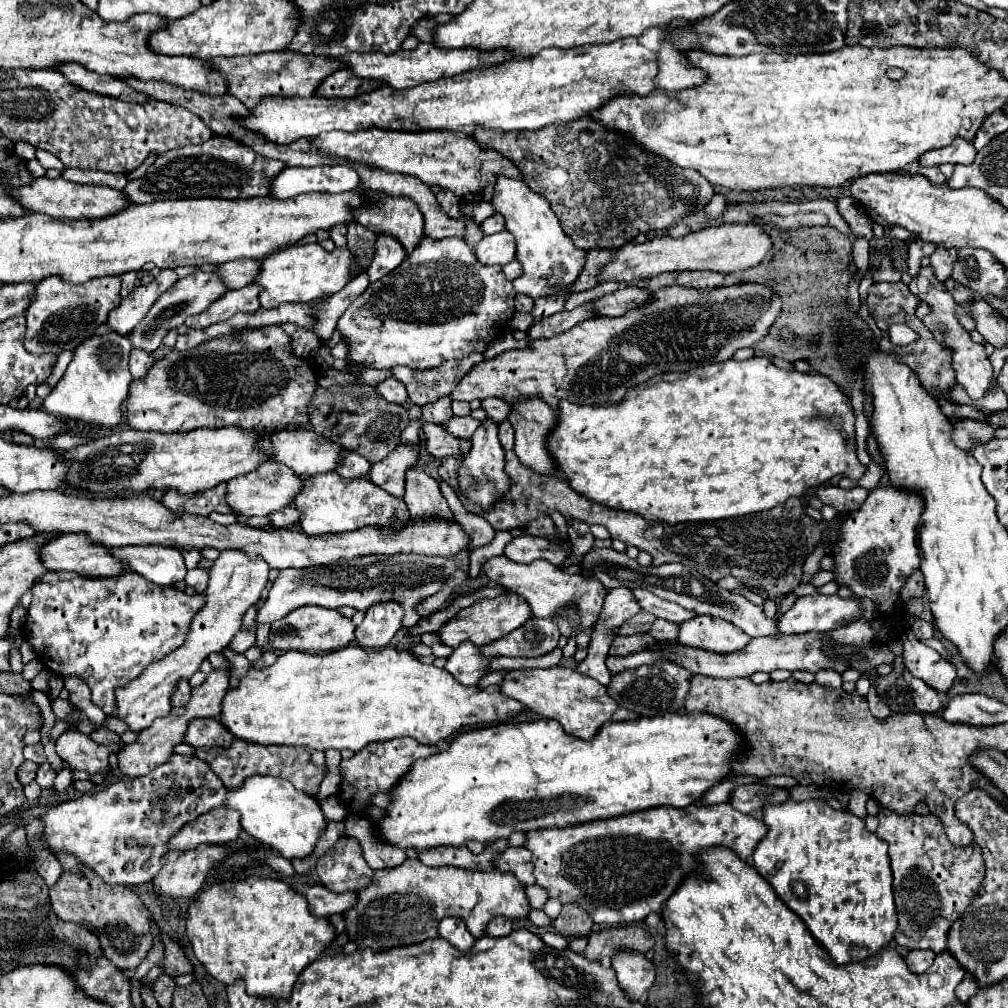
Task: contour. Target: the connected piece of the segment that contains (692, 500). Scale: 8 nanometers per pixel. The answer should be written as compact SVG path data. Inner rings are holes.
M751 357L747 361L727 359L707 367L697 367L687 373L661 373L643 384L630 388L621 403L609 403L601 407L577 405L569 401L559 403L559 429L555 429L549 441L551 455L557 457L561 473L567 477L571 487L581 495L603 503L613 509L625 509L647 517L647 521L661 523L683 523L683 521L717 521L727 517L741 517L751 513L761 513L783 505L791 497L803 497L809 489L827 483L835 475L845 475L847 479L861 479L867 467L855 457L855 413L849 395L825 375L807 375L799 371L783 371L771 359Z

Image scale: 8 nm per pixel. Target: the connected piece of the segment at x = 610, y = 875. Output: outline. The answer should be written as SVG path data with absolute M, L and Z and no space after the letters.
M729 803L719 805L687 805L683 809L675 807L653 807L615 819L601 819L571 827L541 829L537 833L527 833L525 847L533 853L537 885L549 891L549 897L561 899L561 903L581 905L595 923L637 923L649 913L659 913L665 901L677 891L677 887L693 873L703 873L699 855L709 847L727 847L741 861L749 863L753 849L765 837L767 825L751 815L735 811Z

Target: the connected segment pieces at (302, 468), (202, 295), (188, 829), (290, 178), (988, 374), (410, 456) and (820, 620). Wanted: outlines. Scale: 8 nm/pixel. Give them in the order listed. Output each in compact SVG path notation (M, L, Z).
M305 427L305 429L293 429L293 431L289 431L289 429L279 431L279 433L275 433L273 437L263 439L263 441L259 443L259 447L261 447L263 451L271 453L275 461L279 461L279 463L291 467L291 469L293 469L297 475L301 475L301 477L311 477L311 475L315 475L315 473L329 473L329 471L339 469L339 465L343 463L343 451L345 451L341 445L333 443L331 439L327 439L327 437L323 437L323 435L317 435L317 433L315 433L313 429L309 429L309 427Z
M195 271L193 275L187 275L183 279L179 279L167 293L161 293L159 299L151 305L149 313L143 317L143 321L131 331L129 335L129 341L135 349L143 349L147 353L153 353L163 337L171 331L171 329L177 329L179 325L183 325L183 321L191 315L197 315L201 313L203 309L207 309L207 305L211 301L215 301L215 297L221 297L223 295L225 285L219 285L219 277L215 277L215 273L203 273L203 271Z
M217 807L183 825L183 829L169 839L167 847L171 851L189 851L199 845L223 845L237 839L239 831L239 813Z
M287 167L273 185L273 197L289 199L299 193L343 193L361 185L355 169L335 167Z
M931 265L927 267L919 267L919 273L911 279L909 283L909 289L911 293L915 293L921 301L929 303L933 307L933 311L923 319L925 327L933 333L933 337L947 345L949 349L953 349L953 369L955 369L955 377L957 377L957 383L961 383L965 389L967 389L967 395L971 399L983 399L987 393L989 393L989 387L991 387L991 379L993 379L993 367L991 367L991 361L983 349L983 345L979 343L973 343L967 335L967 331L959 325L957 317L955 317L955 299L953 295L945 289L943 283L939 283L939 279L935 277L935 271Z
M401 443L397 445L383 461L375 463L369 471L369 477L375 485L385 489L391 495L403 497L405 473L419 461L419 445Z
M807 595L801 597L789 611L777 617L779 633L829 631L845 625L849 619L861 617L857 597L841 599L839 595Z

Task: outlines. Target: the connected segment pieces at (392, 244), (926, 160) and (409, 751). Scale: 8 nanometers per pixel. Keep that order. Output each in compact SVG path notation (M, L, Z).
M379 237L375 245L375 257L371 267L367 269L369 281L379 281L381 277L389 275L393 269L397 269L405 261L407 253L403 253L403 245L397 241L391 241L391 237Z
M955 137L955 141L951 145L943 147L943 149L937 149L937 151L931 151L931 153L925 153L919 159L919 163L921 165L941 165L941 163L969 165L975 159L975 155L977 155L977 151L975 151L971 141Z
M401 737L401 739L391 739L391 741L379 741L379 743L369 743L361 751L357 751L351 759L341 761L341 799L349 811L361 811L373 793L387 793L403 773L411 767L411 763L419 757L429 757L437 751L437 747L427 747L419 745L411 737Z

